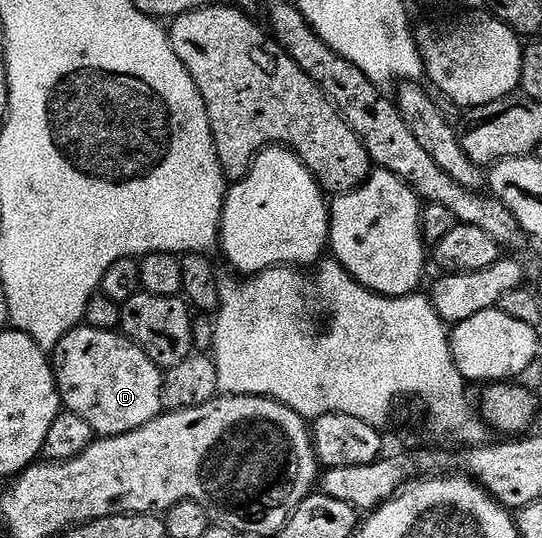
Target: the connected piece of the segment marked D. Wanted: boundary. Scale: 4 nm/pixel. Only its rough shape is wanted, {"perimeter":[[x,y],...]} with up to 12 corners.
{"perimeter":[[89,324],[56,347],[65,409],[115,438],[164,410],[163,371]]}

